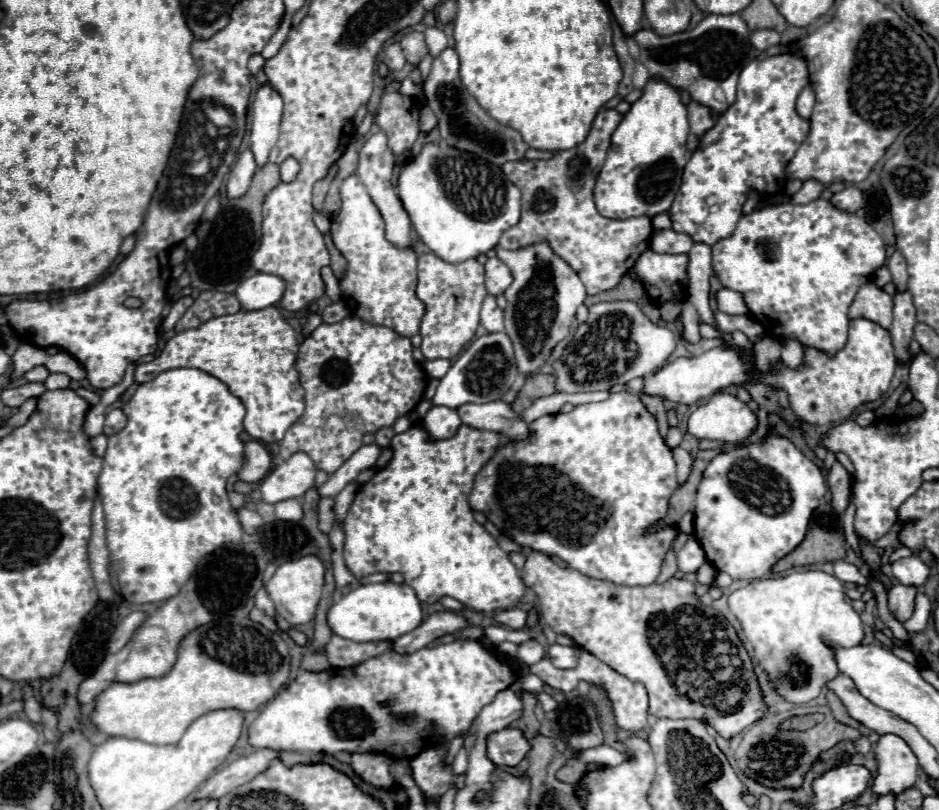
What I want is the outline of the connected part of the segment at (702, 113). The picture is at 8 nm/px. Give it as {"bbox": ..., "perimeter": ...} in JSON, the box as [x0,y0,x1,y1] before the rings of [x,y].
{"bbox":[688,101,716,149],"perimeter":[[[692,101],[692,103],[688,105],[688,121],[690,121],[690,147],[696,149],[700,137],[702,137],[708,129],[712,129],[712,125],[716,123],[716,119],[714,119],[714,115],[712,115],[710,109],[706,109],[706,107],[702,107],[700,103],[694,103],[694,101]]]}

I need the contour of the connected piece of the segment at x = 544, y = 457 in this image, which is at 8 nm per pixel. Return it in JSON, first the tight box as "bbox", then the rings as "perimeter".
{"bbox":[468,391,678,585],"perimeter":[[[628,391],[612,393],[606,401],[600,403],[586,403],[578,405],[570,413],[554,413],[554,415],[542,415],[536,421],[528,425],[528,439],[524,441],[504,441],[488,459],[488,463],[478,471],[474,479],[474,487],[468,495],[468,503],[474,511],[482,511],[488,521],[492,521],[502,535],[510,537],[514,543],[518,543],[522,549],[532,549],[532,551],[542,551],[546,555],[556,555],[564,559],[572,569],[594,577],[594,579],[606,579],[612,583],[620,585],[652,585],[660,573],[664,555],[672,549],[672,541],[676,537],[676,525],[664,525],[660,531],[650,531],[656,523],[666,519],[668,513],[668,499],[672,497],[674,489],[678,487],[676,483],[676,463],[672,457],[672,449],[666,445],[664,437],[658,433],[658,423],[656,417],[644,407],[638,395],[632,395]]]}

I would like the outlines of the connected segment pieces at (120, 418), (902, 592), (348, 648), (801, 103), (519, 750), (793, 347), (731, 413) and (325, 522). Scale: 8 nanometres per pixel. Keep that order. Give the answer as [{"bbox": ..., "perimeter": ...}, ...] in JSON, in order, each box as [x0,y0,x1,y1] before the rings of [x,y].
[{"bbox":[104,409,126,435],"perimeter":[[[112,409],[106,413],[106,421],[104,421],[104,435],[112,435],[116,431],[122,431],[126,423],[126,415],[122,413],[122,409]]]},{"bbox":[888,583,918,621],"perimeter":[[[896,583],[896,585],[888,591],[888,607],[890,607],[892,615],[894,615],[898,621],[906,621],[906,619],[912,615],[916,593],[918,593],[918,587],[902,585],[902,583]]]},{"bbox":[326,635,390,667],"perimeter":[[[332,635],[326,645],[326,657],[332,667],[356,667],[364,663],[370,657],[376,657],[380,653],[386,653],[390,649],[384,641],[370,641],[370,643],[356,643],[350,639],[344,639],[340,635]]]},{"bbox":[796,87,814,119],"perimeter":[[[804,87],[804,91],[800,93],[798,101],[796,101],[796,111],[800,117],[804,119],[810,119],[810,113],[812,113],[812,107],[814,107],[814,91],[812,87]]]},{"bbox":[488,727,530,767],"perimeter":[[[508,727],[488,737],[488,757],[500,767],[518,765],[528,753],[528,749],[530,749],[530,743],[526,741],[520,729]]]},{"bbox":[782,339,804,369],"perimeter":[[[788,339],[788,341],[782,341],[782,363],[790,369],[796,369],[800,363],[802,363],[802,355],[804,355],[804,349],[802,349],[802,343],[796,341],[796,339]]]},{"bbox":[688,393,758,443],"perimeter":[[[716,393],[706,405],[700,405],[688,419],[688,431],[700,439],[716,439],[724,443],[742,443],[758,427],[758,417],[750,407],[730,393]]]},{"bbox":[318,497,332,533],"perimeter":[[[328,497],[320,499],[320,503],[318,503],[318,517],[320,517],[320,529],[324,533],[328,533],[330,527],[332,527],[332,499],[328,499]]]}]

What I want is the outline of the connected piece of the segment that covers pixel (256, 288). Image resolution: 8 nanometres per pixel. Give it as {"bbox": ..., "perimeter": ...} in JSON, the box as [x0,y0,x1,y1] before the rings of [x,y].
{"bbox":[234,273,286,311],"perimeter":[[[256,273],[254,277],[250,277],[238,285],[234,295],[240,301],[242,311],[264,309],[264,307],[276,305],[282,299],[284,285],[286,283],[276,275]]]}

